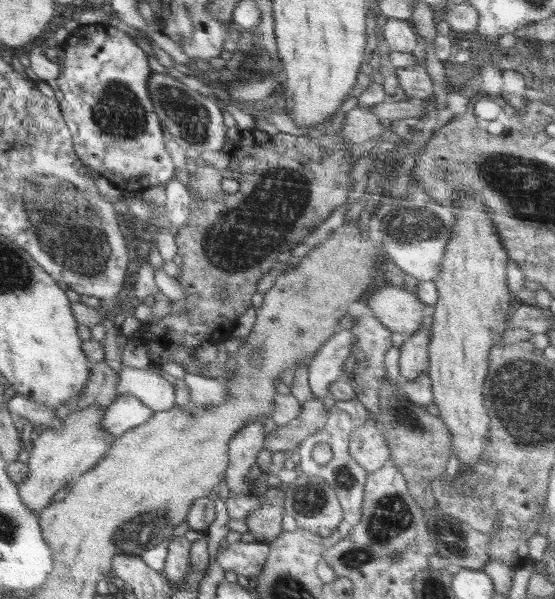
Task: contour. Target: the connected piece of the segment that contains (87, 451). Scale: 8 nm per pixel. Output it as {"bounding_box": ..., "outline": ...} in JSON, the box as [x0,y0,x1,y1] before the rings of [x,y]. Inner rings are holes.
{"bounding_box":[18,403,116,513],"outline":[[[94,403],[80,411],[63,414],[63,422],[55,430],[40,429],[39,436],[30,443],[29,476],[18,483],[24,505],[36,513],[42,512],[43,507],[52,504],[52,496],[58,490],[71,485],[106,456],[116,439],[103,432],[104,410],[106,407]]]}

